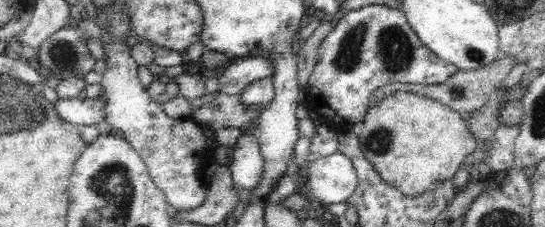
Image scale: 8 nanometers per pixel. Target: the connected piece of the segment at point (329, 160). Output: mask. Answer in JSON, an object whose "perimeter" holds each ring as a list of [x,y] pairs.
{"perimeter":[[[340,151],[312,162],[305,173],[305,177],[308,180],[307,193],[312,193],[320,205],[330,206],[346,202],[357,187],[357,172],[354,170],[353,163]]]}

